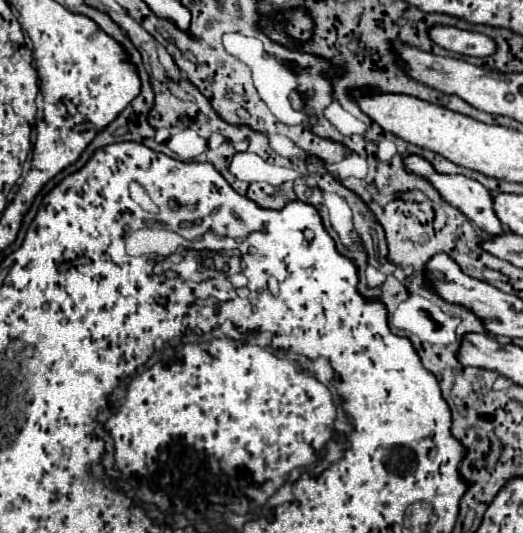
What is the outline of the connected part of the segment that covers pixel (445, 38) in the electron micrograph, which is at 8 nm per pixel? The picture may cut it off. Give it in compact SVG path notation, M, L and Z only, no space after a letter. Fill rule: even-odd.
M434 26L430 28L430 38L456 54L464 56L492 56L496 52L496 42L480 32L468 32L468 30L458 30L454 26Z

